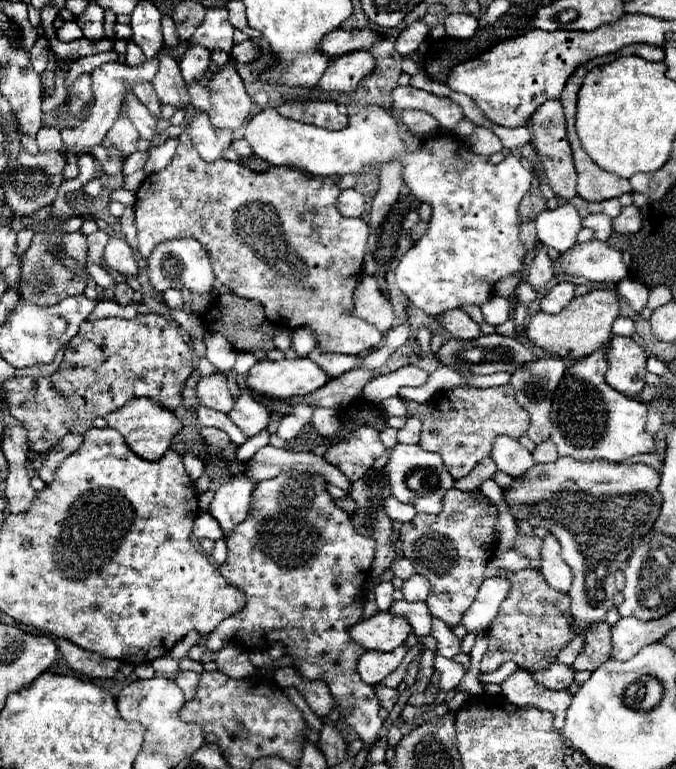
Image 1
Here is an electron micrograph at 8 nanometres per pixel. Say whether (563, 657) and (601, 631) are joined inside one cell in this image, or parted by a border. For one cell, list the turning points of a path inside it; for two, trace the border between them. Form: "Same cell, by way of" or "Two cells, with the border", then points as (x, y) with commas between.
Two cells, with the border (573, 667), (574, 662), (578, 657), (578, 654), (580, 654), (582, 648), (584, 647), (583, 635), (581, 635), (580, 631)

